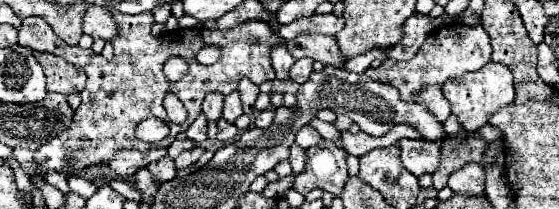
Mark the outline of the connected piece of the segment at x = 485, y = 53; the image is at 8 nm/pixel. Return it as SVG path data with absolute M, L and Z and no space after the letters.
M451 23L449 27L441 27L433 31L425 43L419 47L413 59L409 61L383 61L377 69L369 67L365 73L381 83L389 83L399 89L399 93L407 101L419 101L439 117L443 123L447 115L451 113L449 101L443 97L443 83L455 77L461 77L467 71L479 71L485 63L491 61L491 39L487 31L481 25L463 25L463 23Z

